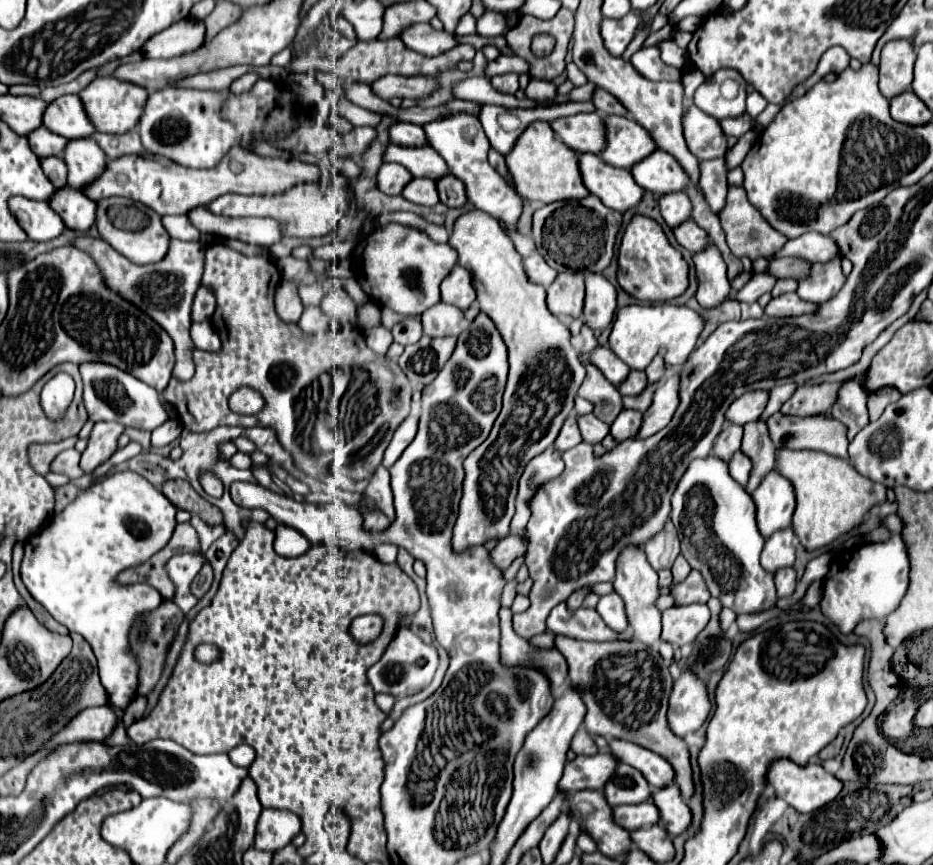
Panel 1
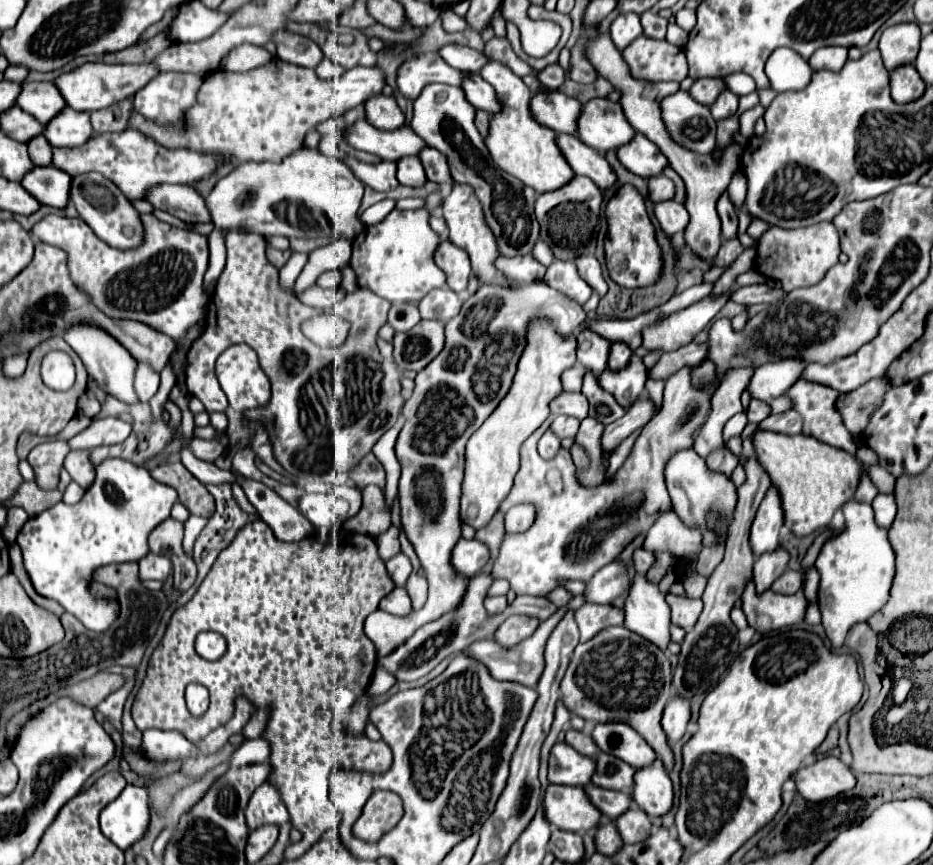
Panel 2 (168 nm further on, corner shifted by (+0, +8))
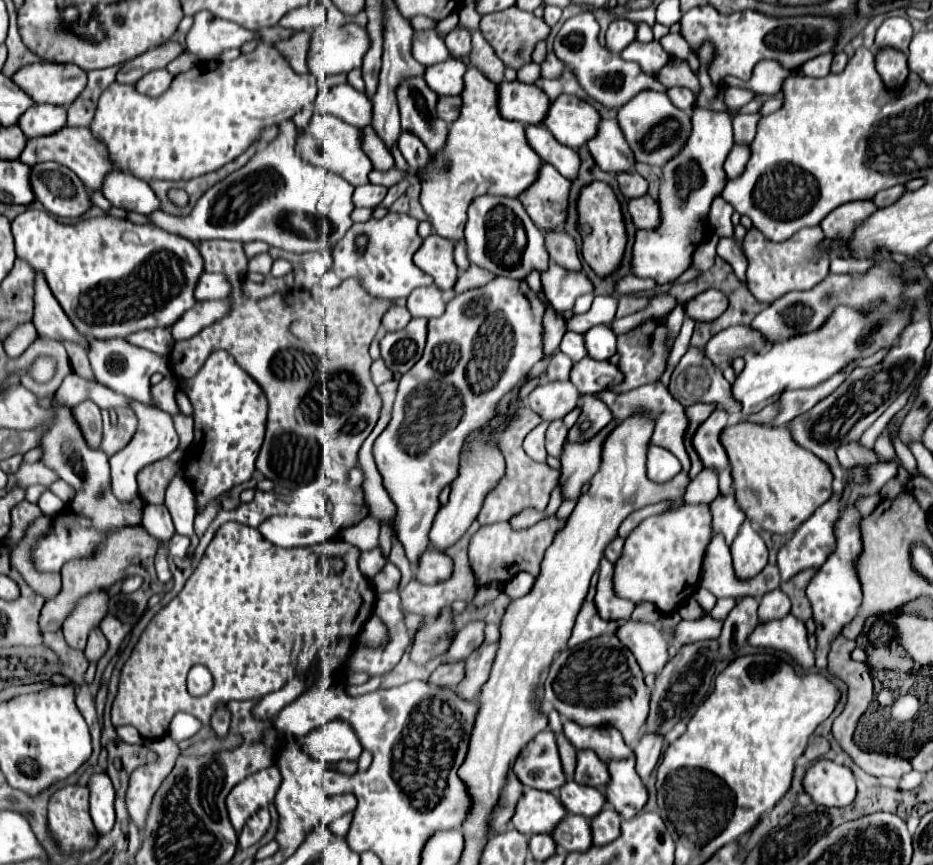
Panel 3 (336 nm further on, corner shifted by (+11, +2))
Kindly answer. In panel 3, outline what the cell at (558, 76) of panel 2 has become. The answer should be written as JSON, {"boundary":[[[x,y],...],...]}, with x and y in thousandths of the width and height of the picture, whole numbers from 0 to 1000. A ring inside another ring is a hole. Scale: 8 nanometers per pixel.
{"boundary":[[[566,73],[566,77],[559,77],[555,82],[555,91],[562,96],[574,96],[579,91],[579,75]]]}

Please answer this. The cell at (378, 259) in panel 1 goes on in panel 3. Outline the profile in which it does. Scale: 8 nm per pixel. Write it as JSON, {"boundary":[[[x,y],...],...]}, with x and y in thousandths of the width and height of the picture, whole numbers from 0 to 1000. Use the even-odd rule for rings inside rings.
{"boundary":[[[416,246],[409,253],[397,253],[392,258],[379,258],[375,267],[364,276],[364,281],[358,283],[358,309],[356,313],[364,323],[384,323],[390,336],[403,346],[416,346],[427,348],[435,346],[444,334],[448,332],[461,332],[463,320],[450,313],[442,297],[452,283],[452,274],[446,269],[448,255],[433,246]],[[390,272],[394,276],[392,286],[386,288],[382,283],[382,276]]]}

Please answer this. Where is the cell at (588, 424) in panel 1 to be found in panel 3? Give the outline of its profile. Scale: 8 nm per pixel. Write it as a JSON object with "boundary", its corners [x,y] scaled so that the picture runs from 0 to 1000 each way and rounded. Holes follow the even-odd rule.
{"boundary":[[[596,440],[577,445],[566,457],[566,471],[574,475],[583,487],[605,484],[620,468],[620,452],[613,443]]]}

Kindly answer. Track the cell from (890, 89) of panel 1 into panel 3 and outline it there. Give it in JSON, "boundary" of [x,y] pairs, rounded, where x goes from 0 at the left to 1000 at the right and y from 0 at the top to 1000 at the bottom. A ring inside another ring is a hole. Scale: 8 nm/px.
{"boundary":[[[952,20],[941,34],[937,52],[939,52],[939,57],[954,54],[954,57],[962,57],[967,61],[973,61],[975,45],[977,45],[975,24],[967,22],[967,20]]]}

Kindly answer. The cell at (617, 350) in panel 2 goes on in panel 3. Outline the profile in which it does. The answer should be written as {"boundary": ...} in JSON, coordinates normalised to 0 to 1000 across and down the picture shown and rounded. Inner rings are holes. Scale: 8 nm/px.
{"boundary":[[[639,376],[628,387],[630,413],[639,417],[652,417],[660,408],[660,387],[654,383],[652,376]]]}

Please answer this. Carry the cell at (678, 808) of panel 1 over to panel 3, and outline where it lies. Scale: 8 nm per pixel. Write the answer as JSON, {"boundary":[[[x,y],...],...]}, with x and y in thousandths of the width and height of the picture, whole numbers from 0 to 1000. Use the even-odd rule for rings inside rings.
{"boundary":[[[669,877],[654,882],[654,905],[650,910],[652,928],[665,940],[667,947],[677,947],[682,938],[690,935],[695,926],[695,912],[682,891],[682,877]]]}

